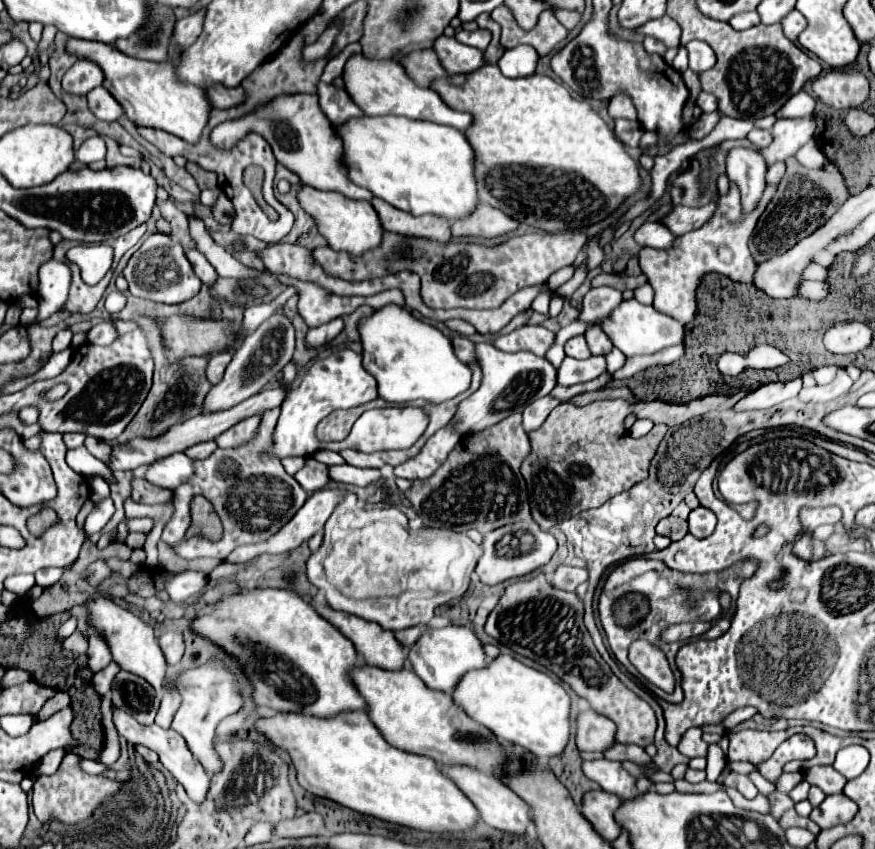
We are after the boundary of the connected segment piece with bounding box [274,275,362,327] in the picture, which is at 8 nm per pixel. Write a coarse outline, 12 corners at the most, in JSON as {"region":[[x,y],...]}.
{"region":[[274,275],[298,289],[298,313],[308,327],[362,305],[362,297],[330,293],[318,283]]}

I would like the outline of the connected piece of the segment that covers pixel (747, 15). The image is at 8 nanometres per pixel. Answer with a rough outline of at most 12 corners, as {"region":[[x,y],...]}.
{"region":[[744,11],[730,19],[738,31],[760,23],[758,11]]}

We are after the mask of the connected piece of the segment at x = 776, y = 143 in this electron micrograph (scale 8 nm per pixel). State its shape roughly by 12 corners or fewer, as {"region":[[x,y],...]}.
{"region":[[814,117],[778,119],[772,145],[762,149],[768,163],[792,157],[814,135]]}

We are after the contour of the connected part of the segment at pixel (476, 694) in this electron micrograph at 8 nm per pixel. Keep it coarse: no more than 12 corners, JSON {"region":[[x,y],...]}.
{"region":[[510,655],[452,697],[542,763],[572,725],[568,691]]}

